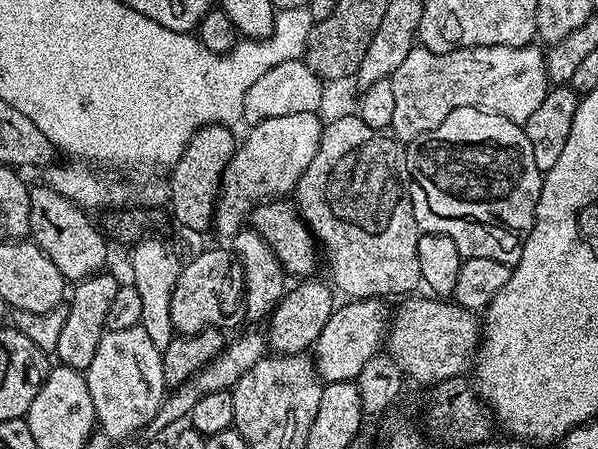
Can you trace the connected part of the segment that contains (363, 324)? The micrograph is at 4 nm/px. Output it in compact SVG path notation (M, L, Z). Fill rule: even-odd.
M368 297L365 301L349 300L348 305L333 308L330 319L326 319L326 327L322 327L322 335L318 335L314 346L314 364L316 374L321 382L355 381L356 377L370 363L370 359L381 352L386 341L390 324L390 312L383 300Z

